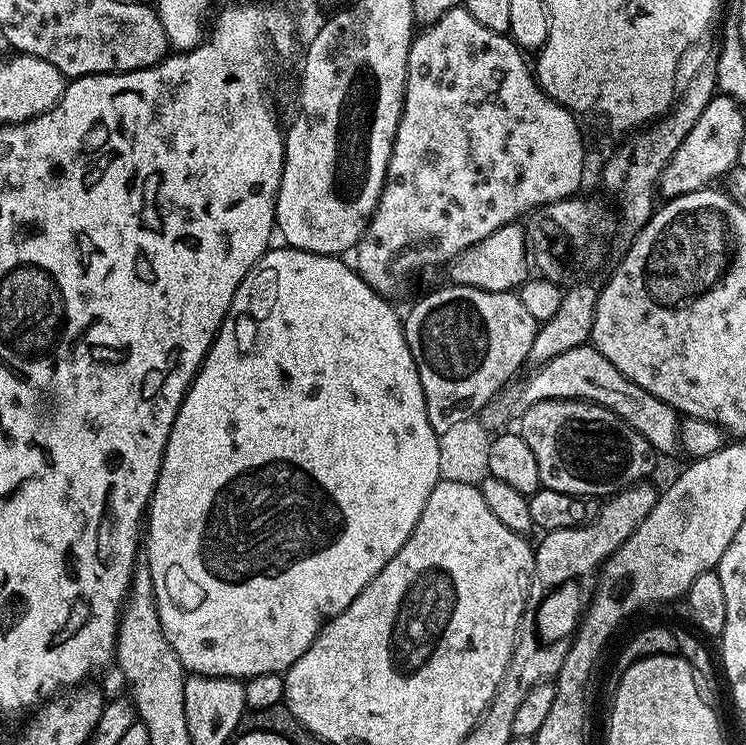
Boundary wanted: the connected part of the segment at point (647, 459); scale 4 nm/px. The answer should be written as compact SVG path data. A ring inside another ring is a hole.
M540 398L532 403L536 404L530 405L520 420L518 435L526 442L526 446L530 446L530 450L534 450L543 487L571 496L607 498L651 474L658 459L656 449L646 442L646 438L642 438L642 434L638 434L638 430L618 418L618 414L604 407L603 403L563 398Z

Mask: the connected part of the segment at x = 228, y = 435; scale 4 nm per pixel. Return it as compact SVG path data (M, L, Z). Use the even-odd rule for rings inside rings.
M273 247L265 252L262 259L246 274L246 278L242 278L242 282L230 302L230 310L224 315L222 326L217 330L216 338L208 348L208 354L204 357L199 372L197 372L191 384L188 385L188 393L180 404L178 414L172 423L172 432L168 435L160 473L152 491L152 502L148 505L146 513L146 556L148 552L146 570L152 579L152 592L156 595L158 618L164 631L164 637L168 639L170 646L178 654L178 658L185 669L189 673L201 676L247 678L258 674L270 674L271 672L281 674L287 672L291 664L298 662L298 658L302 658L302 654L312 645L321 628L335 616L342 614L342 610L346 610L346 606L350 606L350 602L354 602L354 598L358 598L360 591L384 569L386 562L390 562L390 558L394 558L394 554L398 554L398 550L402 550L406 538L410 538L410 534L426 506L426 498L430 498L434 486L440 483L442 479L440 467L438 466L440 438L434 430L434 426L430 426L422 382L418 378L416 363L410 354L410 346L404 337L404 325L401 317L399 315L396 317L395 310L384 301L387 299L381 293L372 289L356 271L355 267L348 265L347 268L340 261L343 259L336 256L323 256L317 252L307 252L301 248L279 247Z

